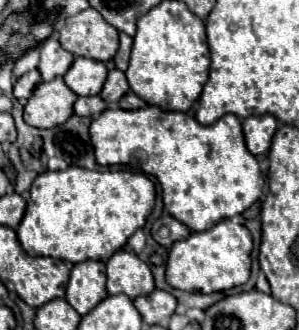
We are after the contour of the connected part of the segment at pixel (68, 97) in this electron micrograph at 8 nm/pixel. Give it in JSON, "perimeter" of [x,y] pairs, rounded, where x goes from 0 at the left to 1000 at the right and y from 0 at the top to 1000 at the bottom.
{"perimeter":[[[204,230],[177,236],[171,248],[137,248],[117,267],[117,279],[97,297],[97,309],[84,315],[84,370],[110,376],[117,388],[184,388],[184,382],[211,376],[244,345],[251,303],[258,303],[258,285],[224,267],[224,255],[211,248]]]}

